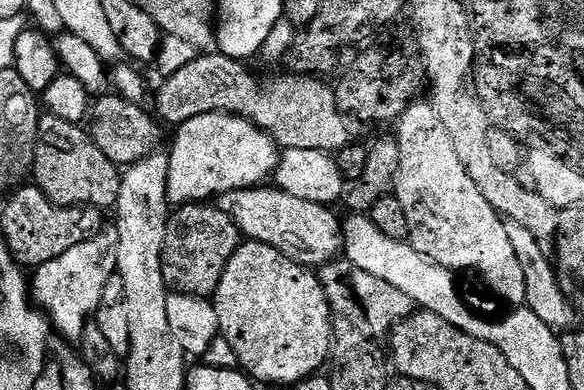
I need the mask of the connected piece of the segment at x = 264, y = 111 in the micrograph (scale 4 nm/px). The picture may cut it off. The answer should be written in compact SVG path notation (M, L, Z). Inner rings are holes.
M219 53L201 54L176 75L160 83L155 114L164 123L172 123L173 128L215 111L251 119L257 127L267 131L276 146L284 151L308 149L339 153L349 146L345 112L338 105L337 92L328 88L323 78L287 73L281 79L266 80L263 87L259 77L251 75L244 67L247 66L241 60Z

